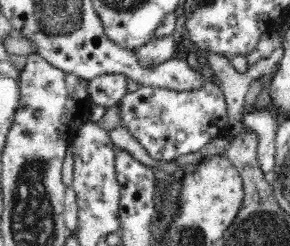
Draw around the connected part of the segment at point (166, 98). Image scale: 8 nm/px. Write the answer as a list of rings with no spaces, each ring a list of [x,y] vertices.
[[[203,77],[204,83],[190,91],[175,91],[164,87],[142,86],[128,93],[119,103],[122,123],[142,143],[154,159],[172,161],[180,155],[196,153],[214,139],[232,137],[228,102],[213,77]]]

